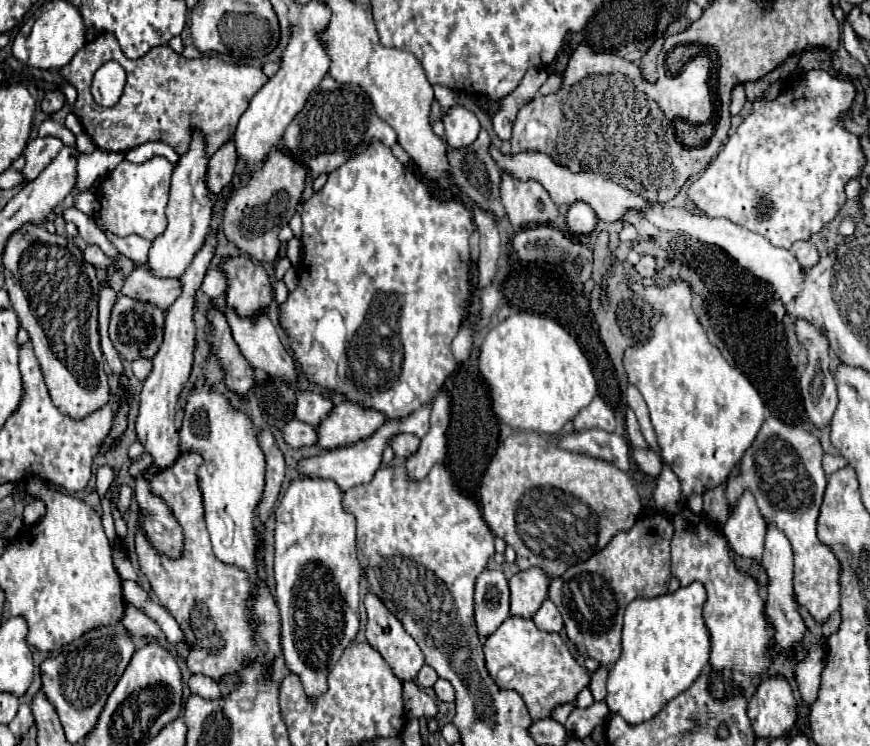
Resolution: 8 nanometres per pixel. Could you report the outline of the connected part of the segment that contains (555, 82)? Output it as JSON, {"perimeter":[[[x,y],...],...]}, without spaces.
{"perimeter":[[[552,73],[552,75],[546,79],[546,83],[540,87],[540,93],[542,93],[542,95],[556,93],[556,91],[560,89],[560,85],[562,85],[562,75],[558,75],[558,73]]]}

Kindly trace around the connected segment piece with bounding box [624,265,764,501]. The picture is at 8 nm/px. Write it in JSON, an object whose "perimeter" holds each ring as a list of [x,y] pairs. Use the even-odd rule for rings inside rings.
{"perimeter":[[[626,265],[626,279],[636,297],[646,301],[656,313],[660,313],[652,337],[642,347],[632,347],[624,351],[624,367],[628,373],[628,383],[638,387],[648,409],[650,421],[656,431],[662,461],[674,471],[682,487],[682,501],[690,499],[694,493],[704,493],[728,479],[730,469],[744,457],[746,449],[754,443],[758,429],[764,421],[764,403],[752,383],[708,341],[702,323],[692,311],[692,289],[684,279],[674,279],[666,287],[642,285],[632,279],[630,265]]]}

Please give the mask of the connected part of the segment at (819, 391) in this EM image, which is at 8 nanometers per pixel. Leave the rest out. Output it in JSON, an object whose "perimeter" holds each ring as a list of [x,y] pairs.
{"perimeter":[[[796,321],[796,335],[798,341],[806,347],[808,351],[808,365],[800,377],[800,389],[802,389],[802,399],[804,399],[804,407],[806,407],[806,415],[808,419],[814,423],[816,429],[822,429],[830,423],[836,405],[838,405],[838,397],[836,397],[836,383],[834,377],[828,369],[828,339],[808,321]]]}

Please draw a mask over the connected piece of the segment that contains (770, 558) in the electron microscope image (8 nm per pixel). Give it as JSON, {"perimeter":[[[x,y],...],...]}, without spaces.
{"perimeter":[[[768,525],[762,565],[770,577],[770,587],[768,587],[768,597],[766,597],[766,615],[770,617],[774,629],[776,629],[776,651],[786,651],[788,647],[796,645],[802,639],[806,625],[796,611],[796,601],[794,601],[794,591],[792,591],[792,549],[790,549],[790,541],[776,525]]]}

